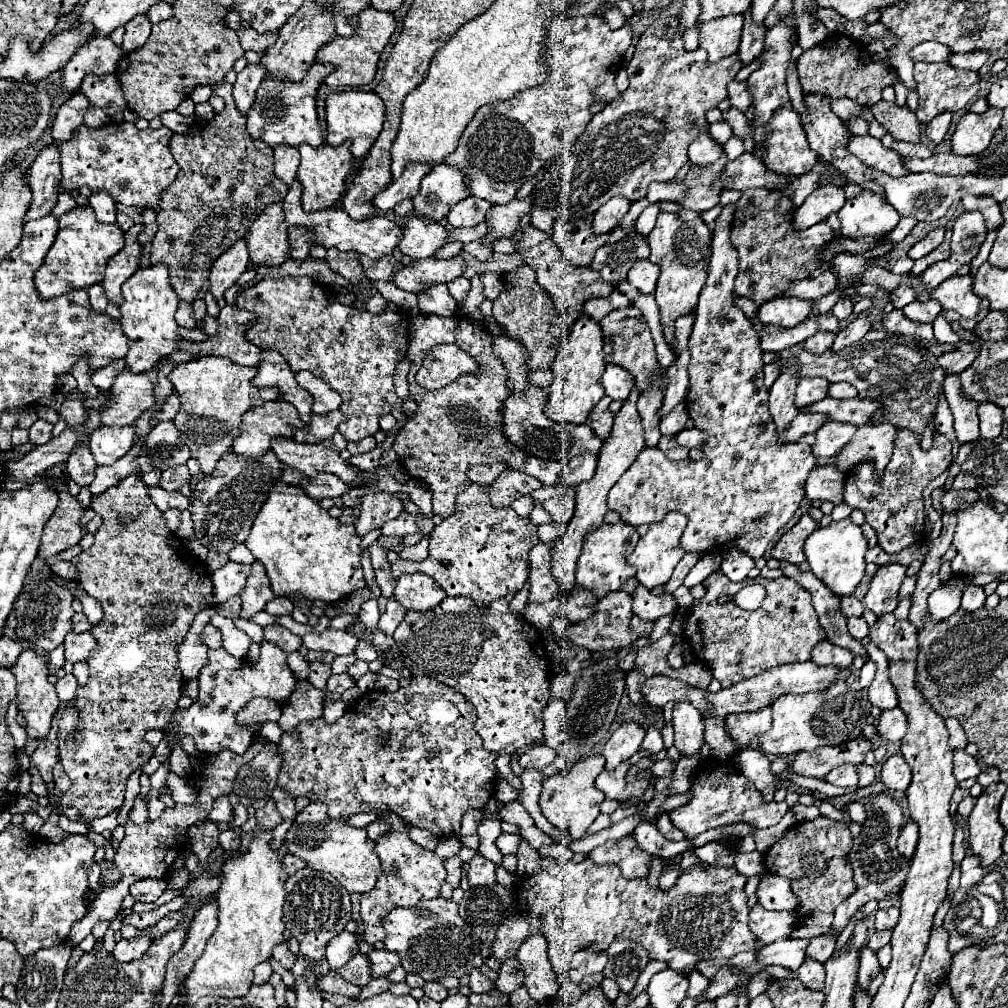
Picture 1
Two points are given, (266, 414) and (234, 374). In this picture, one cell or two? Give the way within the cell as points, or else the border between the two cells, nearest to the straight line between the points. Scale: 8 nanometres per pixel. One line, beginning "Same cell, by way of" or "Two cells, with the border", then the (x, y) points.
Two cells, with the border (232, 450), (233, 441), (235, 441), (240, 433), (241, 417), (250, 408), (277, 401), (280, 398)

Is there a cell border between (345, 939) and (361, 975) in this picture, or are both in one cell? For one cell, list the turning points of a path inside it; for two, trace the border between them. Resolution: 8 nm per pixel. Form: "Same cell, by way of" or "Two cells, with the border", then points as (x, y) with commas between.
Two cells, with the border (337, 972), (337, 969), (341, 969), (341, 967), (343, 967), (345, 963), (348, 963), (355, 955), (357, 955), (357, 953), (360, 953)

